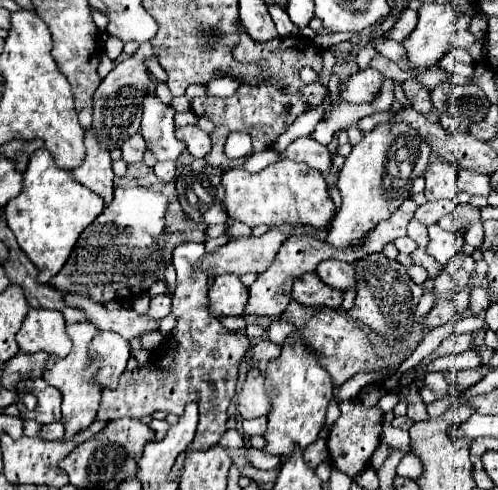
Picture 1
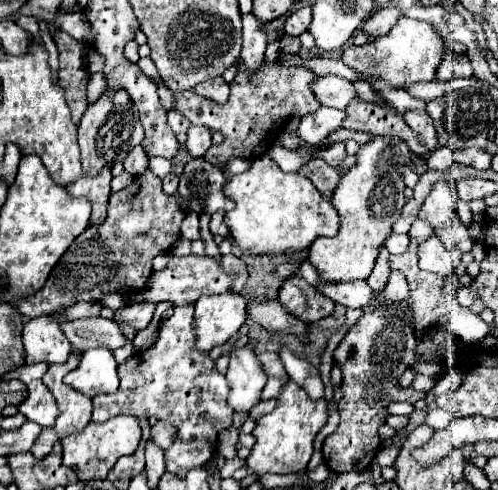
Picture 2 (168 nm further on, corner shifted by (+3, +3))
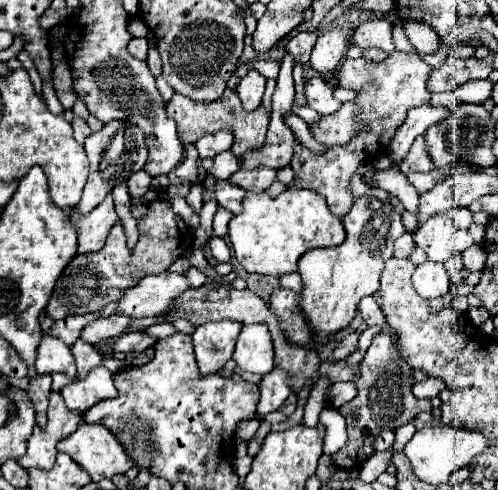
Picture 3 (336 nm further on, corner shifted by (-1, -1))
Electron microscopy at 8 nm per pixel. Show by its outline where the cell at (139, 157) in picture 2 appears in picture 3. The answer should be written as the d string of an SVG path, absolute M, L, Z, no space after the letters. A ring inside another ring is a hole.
M144 170L132 174L132 178L128 180L128 194L130 194L130 198L132 198L134 202L142 200L142 196L148 192L148 188L150 188L150 180L152 180L152 176L146 174Z

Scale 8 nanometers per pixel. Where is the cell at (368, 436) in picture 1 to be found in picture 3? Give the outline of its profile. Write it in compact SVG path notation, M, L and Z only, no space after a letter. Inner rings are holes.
M376 334L364 360L360 362L360 378L356 382L356 398L344 404L338 412L346 418L348 442L342 450L332 454L336 466L344 470L356 470L362 462L374 454L374 440L382 430L396 430L412 422L420 412L430 412L430 400L416 400L412 394L412 368L400 356L396 342L388 334Z

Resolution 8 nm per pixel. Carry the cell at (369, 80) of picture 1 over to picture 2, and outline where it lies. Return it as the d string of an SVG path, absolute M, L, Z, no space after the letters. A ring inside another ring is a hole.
M322 76L314 80L314 94L322 106L344 110L354 98L358 98L354 82L340 76Z

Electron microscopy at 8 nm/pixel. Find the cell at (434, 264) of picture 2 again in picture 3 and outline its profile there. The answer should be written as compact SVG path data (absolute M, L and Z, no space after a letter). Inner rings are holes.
M424 262L412 274L412 284L416 292L426 300L446 294L450 288L446 266L442 262Z

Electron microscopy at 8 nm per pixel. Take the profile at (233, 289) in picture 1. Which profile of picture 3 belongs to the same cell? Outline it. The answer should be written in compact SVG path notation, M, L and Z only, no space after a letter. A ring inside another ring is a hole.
M220 320L208 322L194 330L192 344L200 374L204 376L218 374L224 368L224 364L232 358L240 328L242 328L240 322Z

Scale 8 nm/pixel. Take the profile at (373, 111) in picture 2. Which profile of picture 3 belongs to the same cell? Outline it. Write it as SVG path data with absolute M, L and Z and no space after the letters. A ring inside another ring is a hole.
M344 102L336 114L322 116L320 122L316 122L316 126L308 126L308 130L324 146L346 144L354 134L360 132L360 122L354 120L356 112L358 106L354 102Z

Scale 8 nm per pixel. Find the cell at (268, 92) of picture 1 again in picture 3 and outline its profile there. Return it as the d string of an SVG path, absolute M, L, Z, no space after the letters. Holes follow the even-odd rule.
M226 90L222 94L220 100L216 102L192 102L186 96L174 94L172 100L166 104L166 112L168 118L172 118L178 124L178 134L180 134L180 142L186 144L196 144L198 138L202 138L204 134L212 134L218 130L228 130L234 134L234 146L232 146L232 154L234 156L242 156L246 150L252 148L260 148L264 144L266 138L266 130L268 130L268 114L264 112L264 108L260 106L254 112L246 112L242 108L242 102L238 98L238 94L234 90Z

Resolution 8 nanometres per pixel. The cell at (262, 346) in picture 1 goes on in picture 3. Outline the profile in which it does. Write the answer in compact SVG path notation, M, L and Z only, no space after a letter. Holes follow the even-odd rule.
M274 368L270 374L266 374L262 378L258 416L276 412L284 404L284 400L292 394L292 390L286 384L286 378L288 378L288 374L284 374L284 370L280 370L280 368Z

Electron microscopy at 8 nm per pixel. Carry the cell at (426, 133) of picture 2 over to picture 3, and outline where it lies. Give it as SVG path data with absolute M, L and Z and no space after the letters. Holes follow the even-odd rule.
M424 136L416 138L416 142L412 144L408 156L400 162L400 170L402 174L410 174L410 172L428 172L428 170L434 170L436 166L432 164L428 152L424 150L426 148L426 142L424 142Z

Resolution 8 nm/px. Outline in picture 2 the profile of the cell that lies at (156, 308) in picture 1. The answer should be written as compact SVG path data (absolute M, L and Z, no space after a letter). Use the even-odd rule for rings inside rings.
M156 302L132 304L132 306L124 306L124 308L116 310L114 320L116 322L128 322L136 330L142 330L142 328L146 328L150 324L150 320L154 316L154 310L156 310Z

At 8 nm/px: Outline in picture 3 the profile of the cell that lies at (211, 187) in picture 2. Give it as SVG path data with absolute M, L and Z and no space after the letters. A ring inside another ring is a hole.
M218 180L216 182L216 200L218 200L218 206L230 210L232 214L240 214L244 194L246 194L244 188L234 186L228 180Z

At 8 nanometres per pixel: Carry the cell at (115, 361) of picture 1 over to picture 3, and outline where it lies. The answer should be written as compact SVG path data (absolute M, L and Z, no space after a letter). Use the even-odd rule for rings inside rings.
M102 366L94 368L84 380L64 386L60 392L66 400L68 410L78 414L84 414L100 400L118 396L118 390L114 388L114 382L112 382L112 372Z

